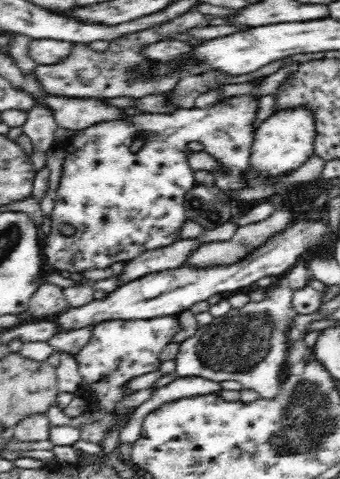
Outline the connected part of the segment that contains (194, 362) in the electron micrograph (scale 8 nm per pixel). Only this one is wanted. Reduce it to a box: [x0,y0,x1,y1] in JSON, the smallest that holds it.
[176,285,296,399]

